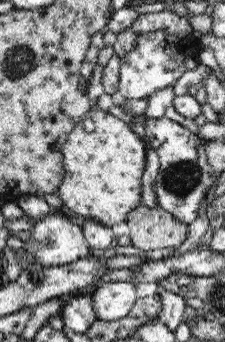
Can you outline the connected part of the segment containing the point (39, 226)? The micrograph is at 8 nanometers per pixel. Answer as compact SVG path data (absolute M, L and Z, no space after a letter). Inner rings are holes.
M52 211L44 218L38 220L34 225L33 233L30 239L21 249L34 253L38 262L43 266L53 267L55 265L69 265L85 255L90 255L93 250L85 239L83 230L77 223L73 223L71 219L57 215Z

